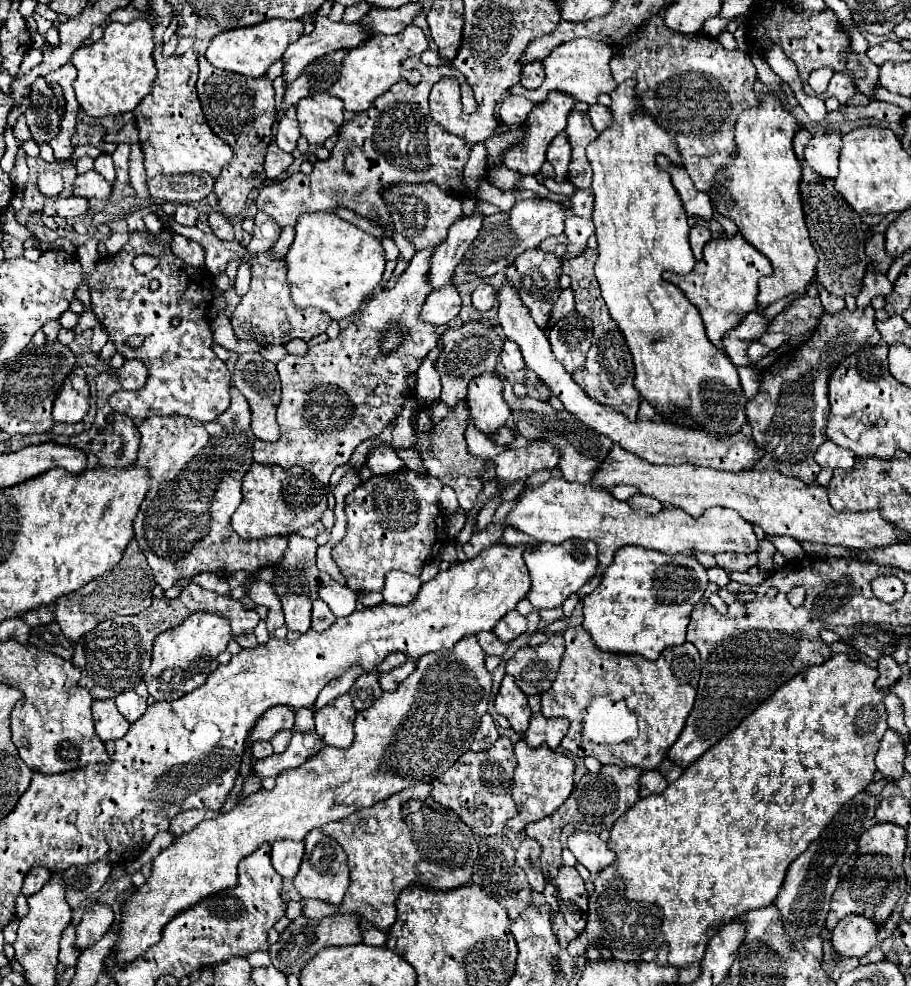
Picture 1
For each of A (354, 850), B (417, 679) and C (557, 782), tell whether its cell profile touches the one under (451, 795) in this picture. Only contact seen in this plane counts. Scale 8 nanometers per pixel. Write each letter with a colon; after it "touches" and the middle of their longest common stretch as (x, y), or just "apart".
A: touches (437, 802)
B: touches (451, 765)
C: touches (512, 781)

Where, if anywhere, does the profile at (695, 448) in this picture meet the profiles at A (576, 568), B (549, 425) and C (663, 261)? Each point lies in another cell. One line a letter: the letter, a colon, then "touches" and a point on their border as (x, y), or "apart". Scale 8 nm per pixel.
A: apart
B: touches (590, 426)
C: touches (717, 433)

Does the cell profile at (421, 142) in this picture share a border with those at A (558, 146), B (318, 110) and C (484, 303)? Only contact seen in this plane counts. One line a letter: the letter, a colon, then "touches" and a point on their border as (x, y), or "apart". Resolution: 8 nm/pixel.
A: apart
B: touches (341, 125)
C: apart

